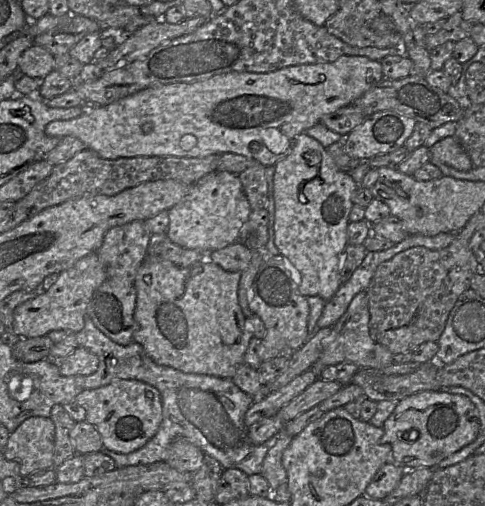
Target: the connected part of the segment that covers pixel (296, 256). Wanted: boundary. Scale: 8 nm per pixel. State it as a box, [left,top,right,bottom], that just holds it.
[273,132,357,301]

